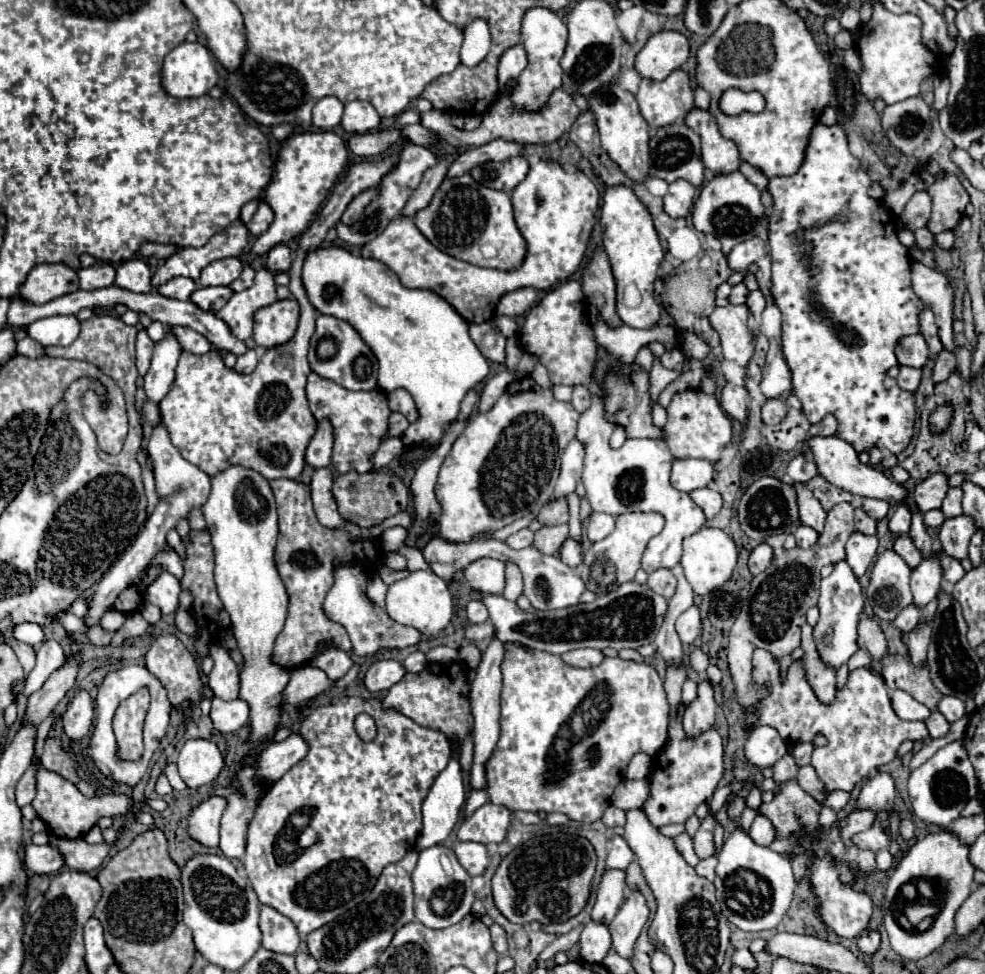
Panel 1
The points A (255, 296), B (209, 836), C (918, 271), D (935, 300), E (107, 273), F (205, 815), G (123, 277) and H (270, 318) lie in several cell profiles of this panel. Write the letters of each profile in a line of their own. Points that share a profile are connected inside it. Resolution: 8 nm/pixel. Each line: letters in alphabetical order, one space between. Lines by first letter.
A
B F
C D
E
G
H

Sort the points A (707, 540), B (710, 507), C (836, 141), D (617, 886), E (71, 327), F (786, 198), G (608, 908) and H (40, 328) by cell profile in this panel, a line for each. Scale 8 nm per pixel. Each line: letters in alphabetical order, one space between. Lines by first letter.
A
B
C F
D G
E H

